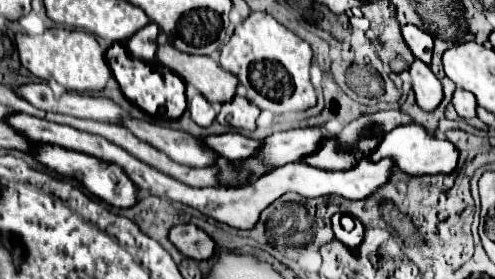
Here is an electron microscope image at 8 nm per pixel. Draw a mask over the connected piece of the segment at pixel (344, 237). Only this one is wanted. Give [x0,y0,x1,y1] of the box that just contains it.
[332,214,364,248]

